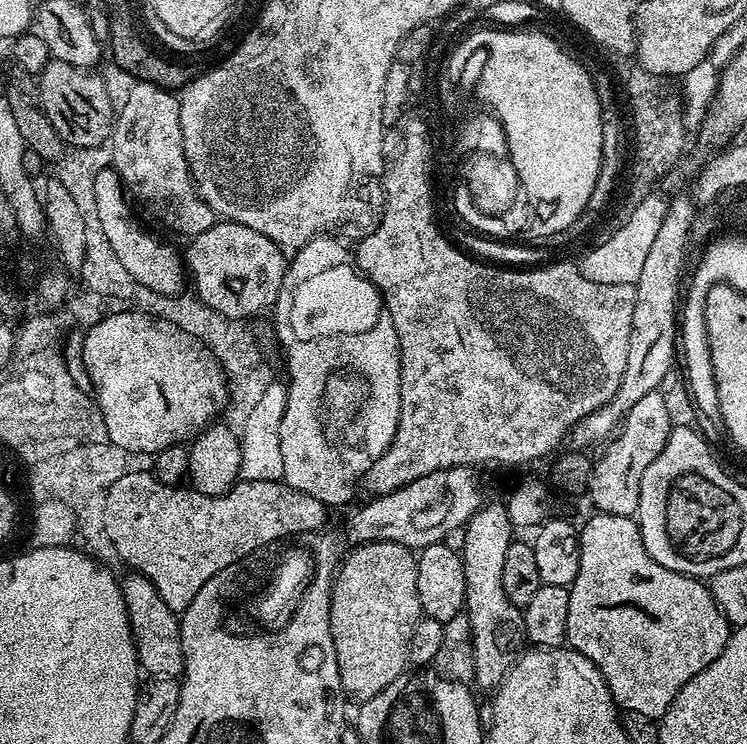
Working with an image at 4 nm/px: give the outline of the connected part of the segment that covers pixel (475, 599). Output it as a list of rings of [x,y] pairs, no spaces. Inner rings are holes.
[[[485,503],[464,525],[463,536],[462,555],[466,574],[464,612],[472,631],[474,684],[477,689],[495,690],[526,648],[524,613],[514,606],[514,602],[510,602],[510,598],[506,598],[506,590],[502,590],[502,566],[506,563],[506,550],[510,550],[514,539],[507,507],[503,503]]]

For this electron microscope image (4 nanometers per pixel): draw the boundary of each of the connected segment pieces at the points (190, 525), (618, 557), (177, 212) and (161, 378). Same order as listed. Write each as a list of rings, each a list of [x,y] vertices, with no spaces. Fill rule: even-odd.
[[[128,476],[112,489],[108,499],[107,534],[117,550],[119,563],[129,564],[133,573],[147,576],[157,588],[162,601],[174,613],[182,613],[186,606],[214,578],[214,574],[231,569],[246,560],[250,553],[287,541],[295,532],[315,533],[323,529],[326,506],[302,490],[294,490],[279,480],[240,480],[225,496],[207,496],[201,492],[174,492],[156,484],[148,476]]]
[[[596,512],[585,522],[584,528],[582,524],[579,533],[580,565],[574,582],[568,588],[570,614],[566,614],[567,643],[572,651],[580,652],[586,658],[590,658],[590,662],[594,662],[594,666],[600,669],[610,694],[625,713],[633,712],[634,714],[642,714],[653,718],[662,717],[666,714],[670,702],[674,702],[678,690],[682,686],[686,686],[686,682],[690,682],[690,678],[694,678],[694,674],[702,674],[702,670],[706,670],[706,666],[710,666],[710,662],[714,662],[714,658],[718,658],[718,654],[722,654],[730,635],[729,622],[722,614],[720,607],[714,602],[711,587],[703,579],[687,576],[674,570],[666,570],[666,566],[662,566],[658,562],[654,562],[654,558],[650,558],[650,554],[640,537],[639,523],[633,517]]]
[[[133,83],[124,105],[119,105],[114,116],[110,137],[111,167],[116,168],[126,191],[132,195],[137,209],[149,221],[161,224],[180,236],[191,238],[206,234],[210,226],[218,223],[214,209],[210,207],[192,181],[194,171],[190,152],[184,149],[185,121],[180,119],[179,99],[169,89],[156,84]]]
[[[118,316],[100,324],[86,343],[90,369],[88,383],[94,386],[94,399],[106,422],[106,434],[116,449],[160,448],[172,440],[191,440],[217,419],[216,411],[222,403],[217,388],[224,379],[224,369],[218,356],[202,348],[192,337],[144,316]]]

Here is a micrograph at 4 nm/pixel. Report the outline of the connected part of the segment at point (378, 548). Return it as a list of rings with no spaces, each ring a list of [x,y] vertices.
[[[374,542],[353,547],[343,557],[332,582],[330,634],[334,634],[345,697],[353,696],[356,702],[374,698],[406,671],[410,634],[421,618],[413,549]]]

